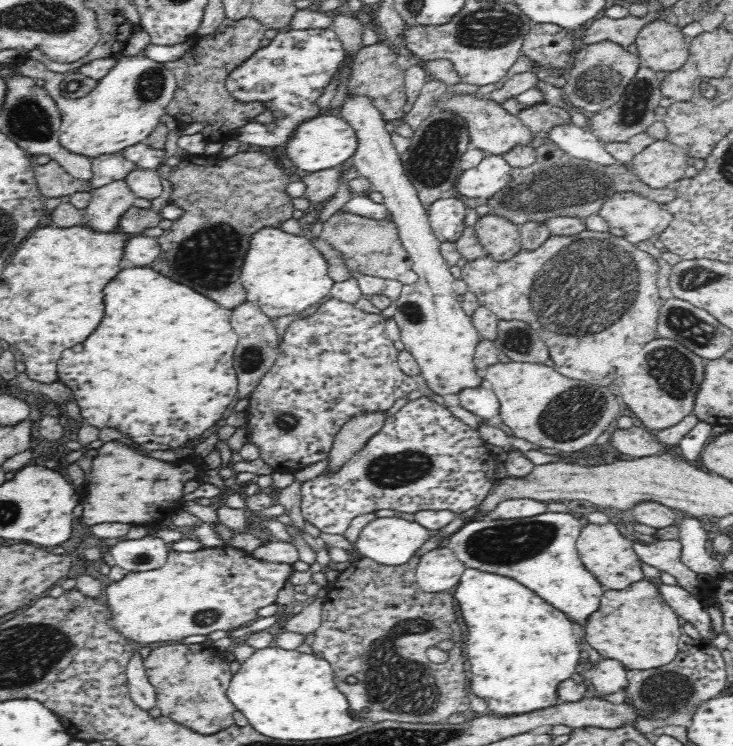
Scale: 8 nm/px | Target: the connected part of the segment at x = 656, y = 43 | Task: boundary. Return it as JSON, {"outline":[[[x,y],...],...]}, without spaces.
{"outline":[[[664,19],[643,26],[634,42],[642,65],[656,72],[678,70],[689,57],[684,37],[678,25]]]}

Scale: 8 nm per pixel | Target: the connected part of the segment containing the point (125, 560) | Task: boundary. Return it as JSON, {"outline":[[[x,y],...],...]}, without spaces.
{"outline":[[[151,534],[140,539],[121,539],[109,548],[115,564],[129,573],[154,570],[165,565],[169,544]]]}

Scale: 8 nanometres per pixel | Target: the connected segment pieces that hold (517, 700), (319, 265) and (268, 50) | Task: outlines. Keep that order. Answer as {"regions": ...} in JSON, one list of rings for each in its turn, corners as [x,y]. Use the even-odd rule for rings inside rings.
{"regions":[[[[466,568],[459,583],[454,588],[457,603],[460,604],[462,618],[468,626],[466,646],[470,671],[472,671],[471,690],[473,695],[483,698],[487,708],[494,715],[512,717],[517,714],[531,713],[558,703],[559,682],[572,678],[582,660],[581,646],[574,635],[572,620],[566,613],[553,609],[536,592],[520,586],[520,582],[506,578],[502,574],[486,574],[478,569]]],[[[264,227],[254,233],[242,265],[242,282],[248,290],[248,300],[256,302],[272,320],[302,312],[312,304],[318,304],[328,296],[334,284],[328,275],[328,262],[312,246],[311,237],[308,234],[289,234],[279,227]]],[[[318,27],[278,33],[269,45],[256,50],[226,78],[226,89],[236,101],[260,101],[266,110],[272,111],[274,121],[270,124],[254,122],[252,125],[245,125],[231,137],[238,140],[243,148],[248,145],[264,146],[269,151],[275,146],[286,144],[296,127],[323,113],[317,107],[316,100],[324,94],[344,58],[346,49],[343,42],[331,28]]]]}

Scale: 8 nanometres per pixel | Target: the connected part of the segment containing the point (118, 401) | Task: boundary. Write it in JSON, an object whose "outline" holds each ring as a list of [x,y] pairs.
{"outline":[[[128,268],[122,270],[106,288],[104,288],[104,318],[100,326],[88,336],[86,342],[72,346],[70,350],[64,350],[59,359],[57,373],[61,383],[68,386],[74,394],[75,400],[81,410],[84,425],[96,426],[96,428],[118,428],[134,438],[140,449],[144,451],[173,450],[182,447],[186,442],[204,434],[208,428],[212,428],[228,410],[228,406],[234,402],[238,395],[239,387],[235,371],[235,349],[239,337],[233,330],[230,322],[232,309],[224,310],[214,300],[206,298],[204,294],[196,294],[196,290],[182,286],[178,282],[172,282],[170,278],[158,274],[152,268]]]}

